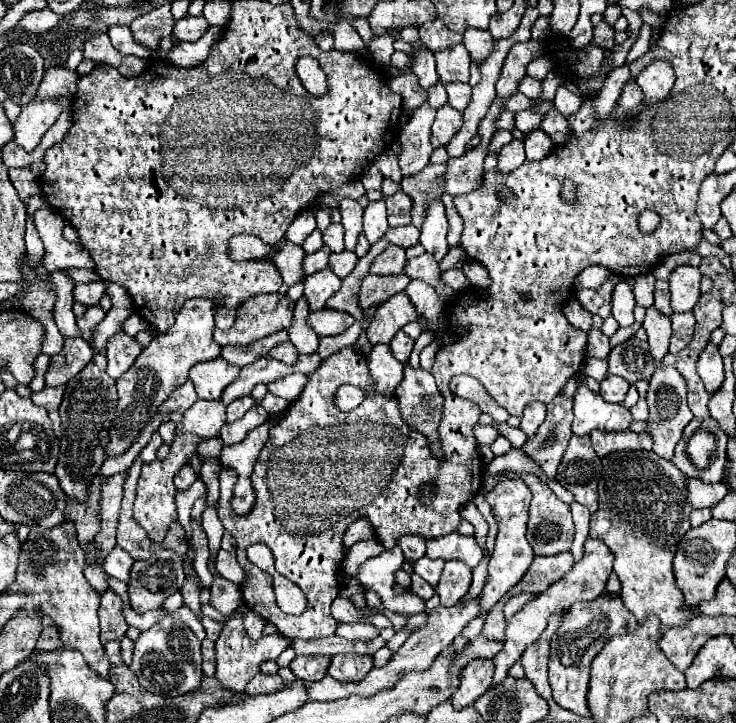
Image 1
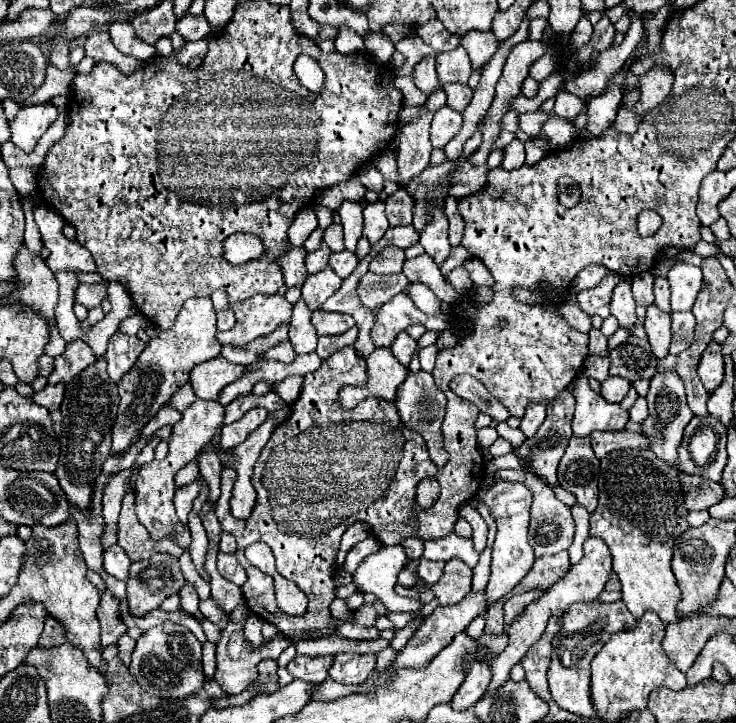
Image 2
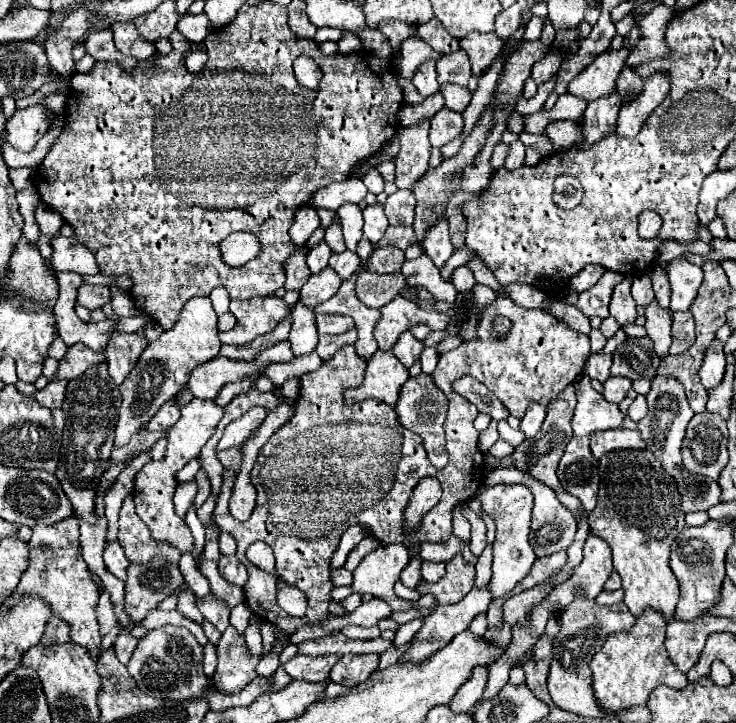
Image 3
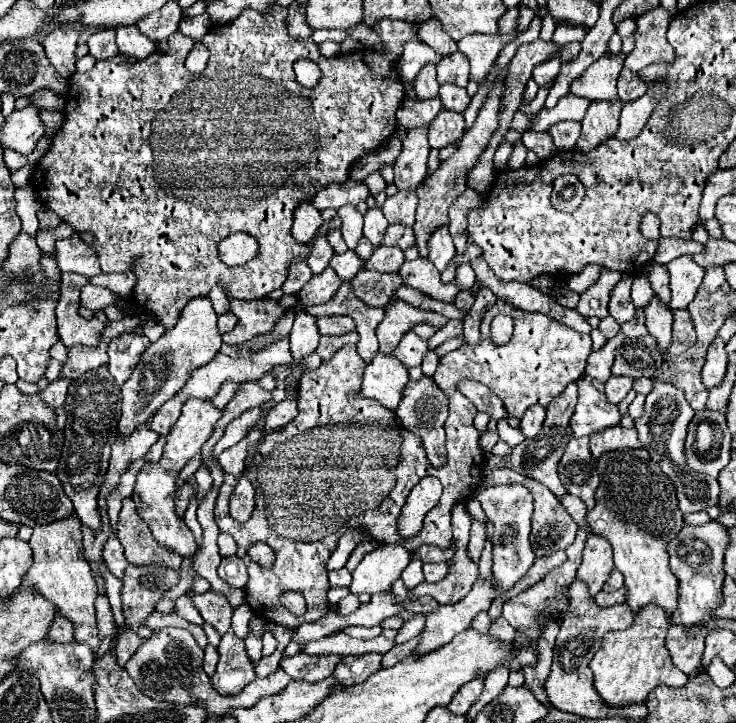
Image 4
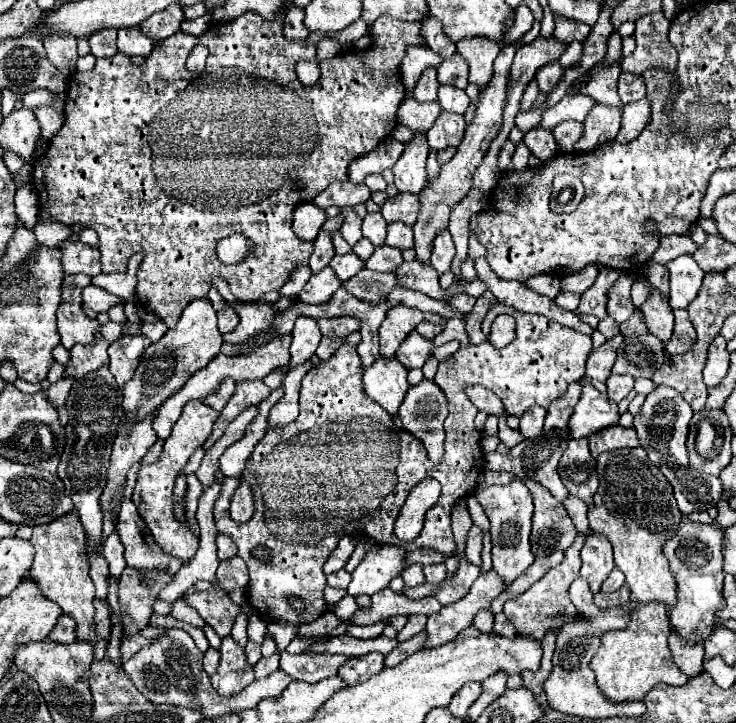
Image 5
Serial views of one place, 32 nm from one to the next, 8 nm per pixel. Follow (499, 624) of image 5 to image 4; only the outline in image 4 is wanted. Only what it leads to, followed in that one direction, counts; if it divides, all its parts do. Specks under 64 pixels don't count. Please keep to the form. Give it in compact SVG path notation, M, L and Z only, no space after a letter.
M498 618L498 622L488 630L488 636L498 636L500 640L514 640L514 628L504 618Z

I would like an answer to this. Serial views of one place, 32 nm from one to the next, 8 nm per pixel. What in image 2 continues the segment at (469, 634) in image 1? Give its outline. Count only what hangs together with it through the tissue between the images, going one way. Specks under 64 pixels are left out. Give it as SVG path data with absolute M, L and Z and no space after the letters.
M476 616L470 624L468 624L468 628L464 630L464 632L468 632L468 636L472 636L474 640L484 632L484 624L486 624L486 620L484 620L484 616Z

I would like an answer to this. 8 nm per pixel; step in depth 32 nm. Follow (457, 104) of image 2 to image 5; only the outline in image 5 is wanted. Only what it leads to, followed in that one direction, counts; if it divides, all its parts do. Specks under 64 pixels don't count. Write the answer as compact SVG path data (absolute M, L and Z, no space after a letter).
M450 84L448 86L440 86L438 90L438 102L442 106L442 110L446 112L456 112L456 114L464 114L468 104L470 104L470 98L464 90L460 88L452 88Z

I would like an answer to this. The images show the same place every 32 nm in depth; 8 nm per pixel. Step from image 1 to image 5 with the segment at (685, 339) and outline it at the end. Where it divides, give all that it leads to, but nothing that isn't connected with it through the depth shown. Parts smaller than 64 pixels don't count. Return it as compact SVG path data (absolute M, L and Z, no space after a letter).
M674 310L674 318L676 318L674 334L666 346L666 352L668 354L684 354L696 342L696 332L692 328L692 322L690 322L686 310Z

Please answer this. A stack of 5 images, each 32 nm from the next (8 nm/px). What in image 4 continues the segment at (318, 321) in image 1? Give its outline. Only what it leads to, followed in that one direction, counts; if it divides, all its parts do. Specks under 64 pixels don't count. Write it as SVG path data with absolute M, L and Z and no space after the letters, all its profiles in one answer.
M320 316L318 318L318 330L320 330L320 334L340 336L340 334L352 332L354 328L356 328L356 324L348 316Z

